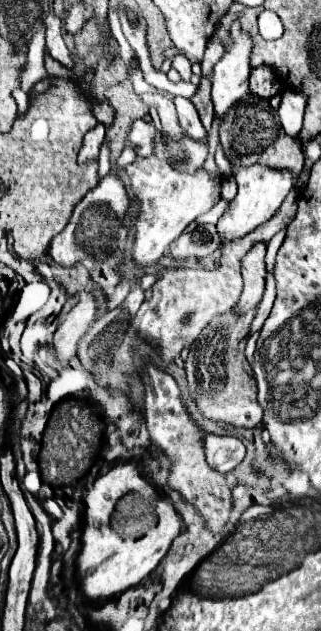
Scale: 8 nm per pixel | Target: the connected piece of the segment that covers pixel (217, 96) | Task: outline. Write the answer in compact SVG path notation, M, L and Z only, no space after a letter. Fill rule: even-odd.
M233 22L231 26L233 34L233 46L223 54L223 58L215 64L211 82L211 98L215 106L215 116L219 122L223 122L225 114L239 104L247 96L247 84L249 84L249 52L251 52L251 40L241 32L239 22Z

